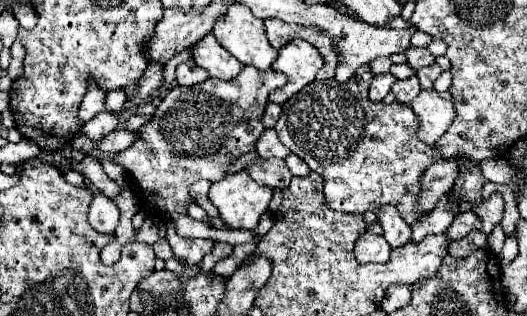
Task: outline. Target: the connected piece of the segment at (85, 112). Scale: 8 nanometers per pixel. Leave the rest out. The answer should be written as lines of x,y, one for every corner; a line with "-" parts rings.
90,82
90,88
88,88
88,92
86,92
86,96
84,96
82,104
80,104
80,110
78,110
78,118
80,118
82,124
86,124
100,110
106,110
104,96
106,96
106,92
100,90
94,82

